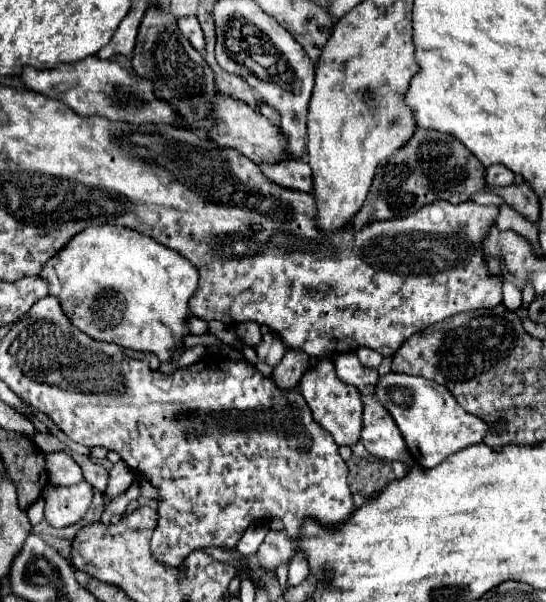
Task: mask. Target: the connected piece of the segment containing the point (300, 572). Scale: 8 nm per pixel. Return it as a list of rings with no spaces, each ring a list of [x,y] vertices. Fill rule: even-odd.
[[[297,554],[297,556],[291,560],[291,564],[289,564],[289,586],[301,584],[301,582],[307,578],[307,574],[309,574],[307,562],[305,562],[303,554]]]

